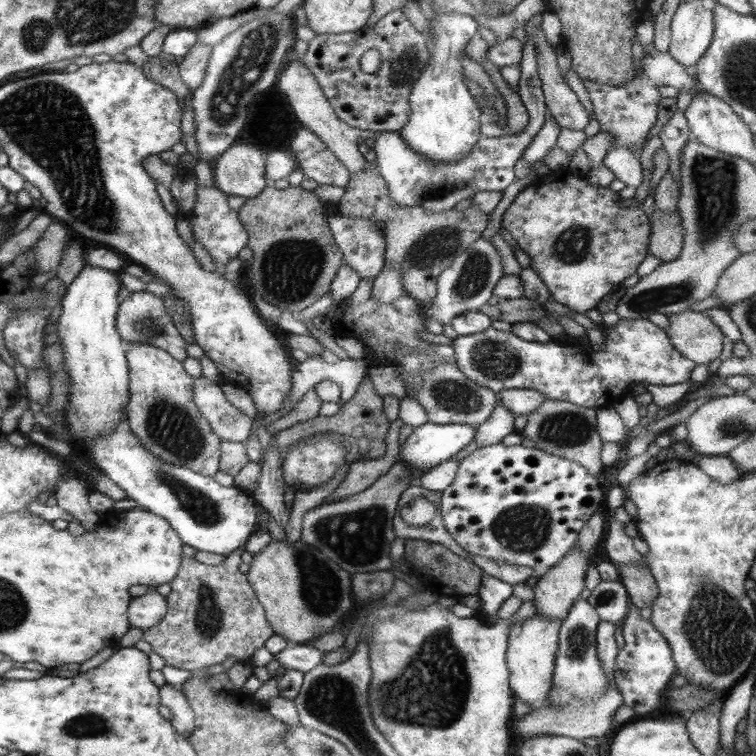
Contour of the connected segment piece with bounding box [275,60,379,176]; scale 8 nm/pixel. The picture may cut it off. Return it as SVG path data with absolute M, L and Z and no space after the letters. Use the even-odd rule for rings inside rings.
M297 60L283 64L280 77L275 86L287 96L287 100L295 113L297 121L306 130L315 134L335 154L335 158L345 166L350 176L351 174L359 174L363 170L366 161L361 151L357 149L357 140L359 138L363 140L370 138L373 140L379 135L379 132L360 130L359 128L353 128L339 121L335 117L332 107L328 104L328 100L325 99L323 92L319 89L315 78L306 70L306 66L297 62Z

